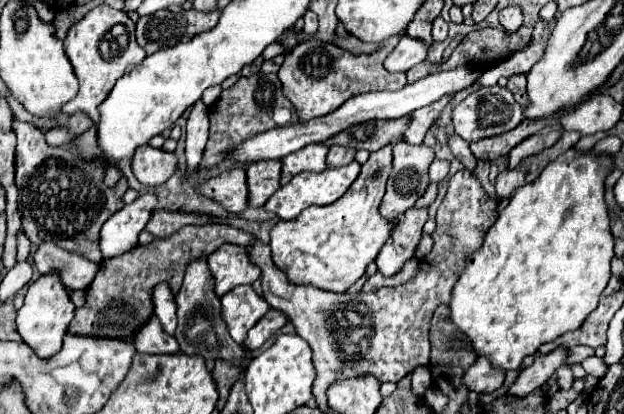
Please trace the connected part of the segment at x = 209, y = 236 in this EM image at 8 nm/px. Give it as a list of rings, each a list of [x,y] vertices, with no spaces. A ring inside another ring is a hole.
[[[187,225],[175,235],[169,235],[165,239],[153,239],[149,245],[139,245],[121,257],[103,261],[93,283],[87,287],[85,305],[75,309],[75,319],[69,325],[69,333],[133,341],[133,335],[153,317],[151,293],[155,285],[167,281],[171,293],[177,295],[189,261],[207,257],[225,243],[247,245],[249,239],[255,237],[251,233],[227,225]]]

